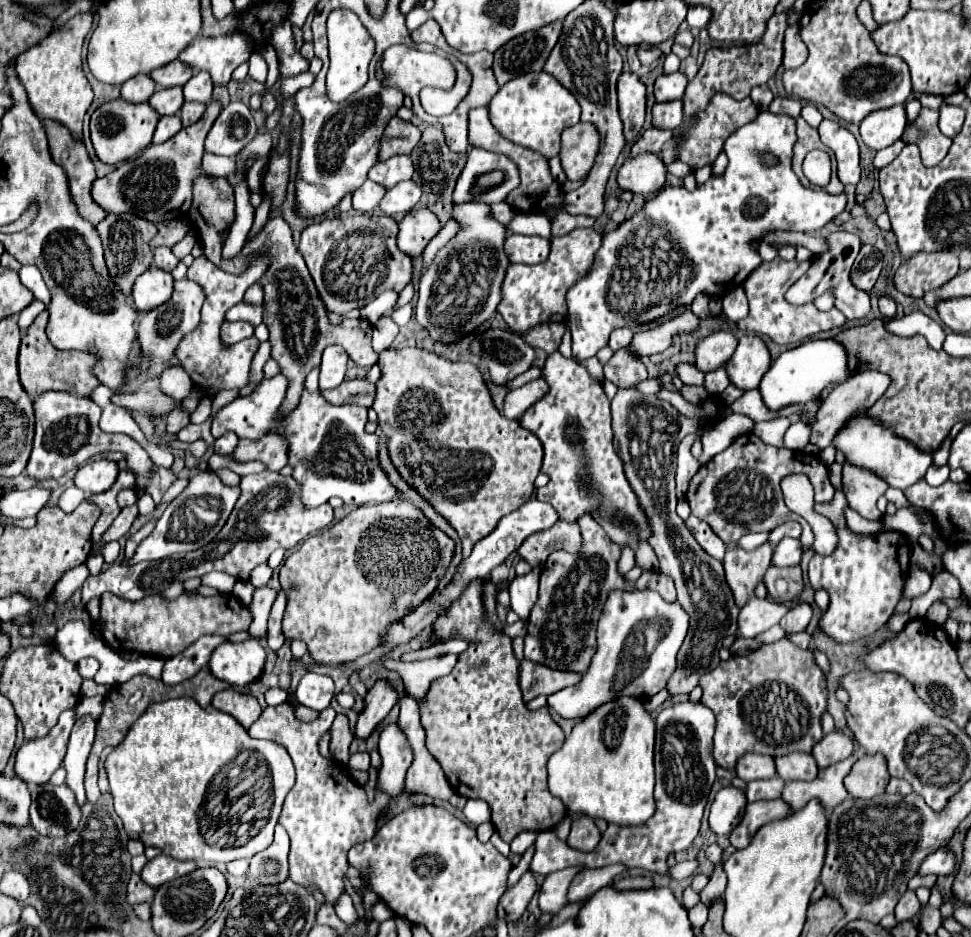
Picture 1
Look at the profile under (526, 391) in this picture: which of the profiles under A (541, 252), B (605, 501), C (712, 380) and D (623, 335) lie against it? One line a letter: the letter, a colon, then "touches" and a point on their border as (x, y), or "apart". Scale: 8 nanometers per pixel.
A: apart
B: touches (537, 400)
C: apart
D: apart

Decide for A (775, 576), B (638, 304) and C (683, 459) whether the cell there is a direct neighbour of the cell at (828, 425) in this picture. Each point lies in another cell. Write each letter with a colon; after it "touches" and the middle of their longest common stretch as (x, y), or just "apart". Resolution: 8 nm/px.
A: apart
B: apart
C: apart

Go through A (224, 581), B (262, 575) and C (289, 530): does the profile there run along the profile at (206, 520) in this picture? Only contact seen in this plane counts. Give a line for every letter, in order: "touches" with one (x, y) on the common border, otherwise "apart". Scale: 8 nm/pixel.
A: apart
B: apart
C: touches (196, 548)

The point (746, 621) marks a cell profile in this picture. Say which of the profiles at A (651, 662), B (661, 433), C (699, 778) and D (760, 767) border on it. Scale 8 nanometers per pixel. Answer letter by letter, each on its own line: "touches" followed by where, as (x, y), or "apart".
A: apart
B: touches (736, 621)
C: apart
D: apart

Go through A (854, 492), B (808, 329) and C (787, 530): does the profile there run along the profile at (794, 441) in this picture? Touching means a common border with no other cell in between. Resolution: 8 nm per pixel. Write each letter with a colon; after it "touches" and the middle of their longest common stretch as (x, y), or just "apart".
A: apart
B: apart
C: apart

